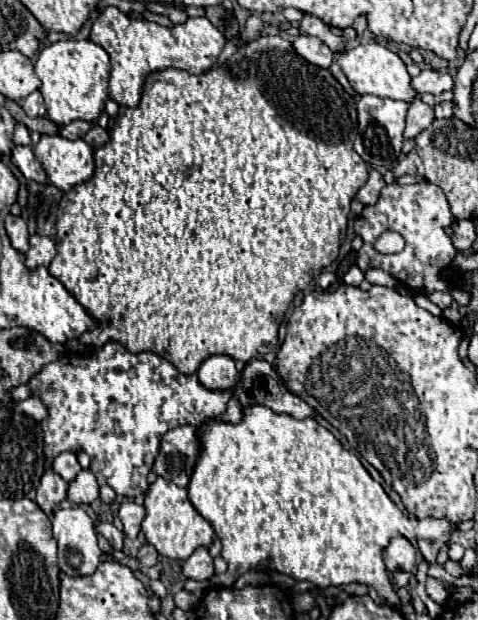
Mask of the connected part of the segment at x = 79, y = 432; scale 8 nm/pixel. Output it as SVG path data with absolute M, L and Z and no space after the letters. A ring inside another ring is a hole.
M109 342L99 348L99 352L91 352L91 356L81 354L65 354L55 362L45 364L29 382L31 394L37 396L45 408L47 418L41 420L43 430L43 454L45 458L55 458L63 452L79 452L83 450L91 458L91 472L95 474L99 486L111 486L119 496L127 496L133 500L139 494L145 494L149 488L147 474L153 468L155 456L161 446L161 438L167 430L183 426L183 424L203 424L215 416L219 416L231 390L213 392L201 386L197 374L181 374L171 362L153 354L141 352L131 354L125 346L117 342Z

